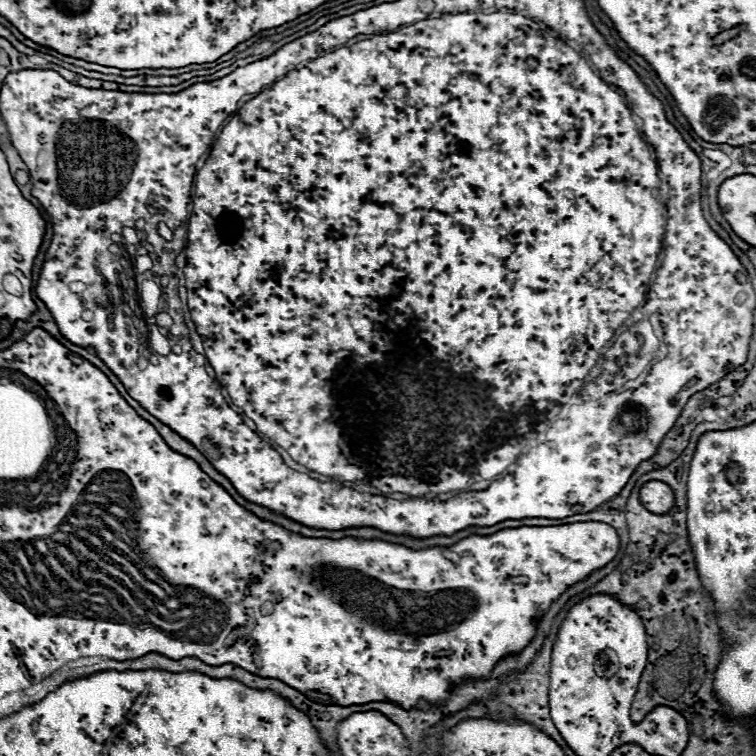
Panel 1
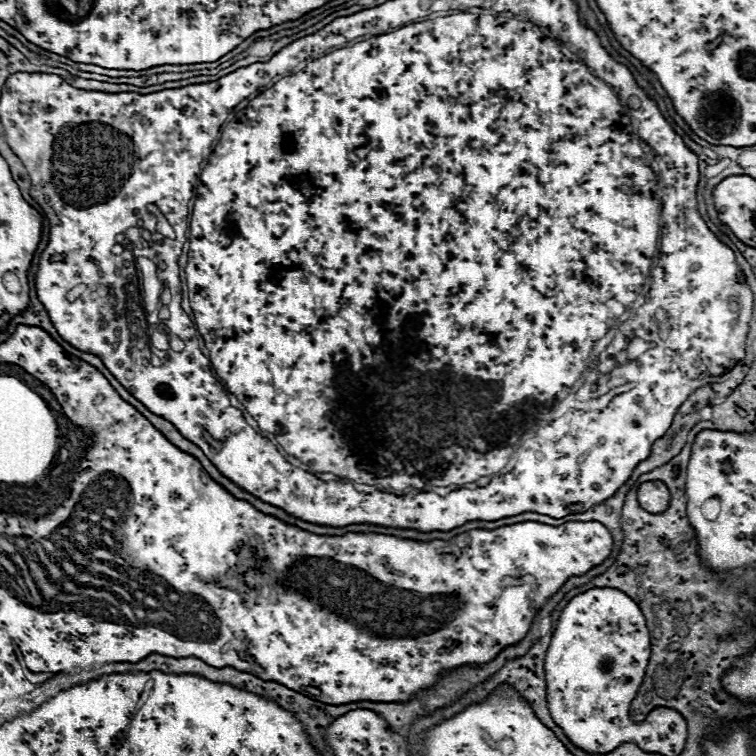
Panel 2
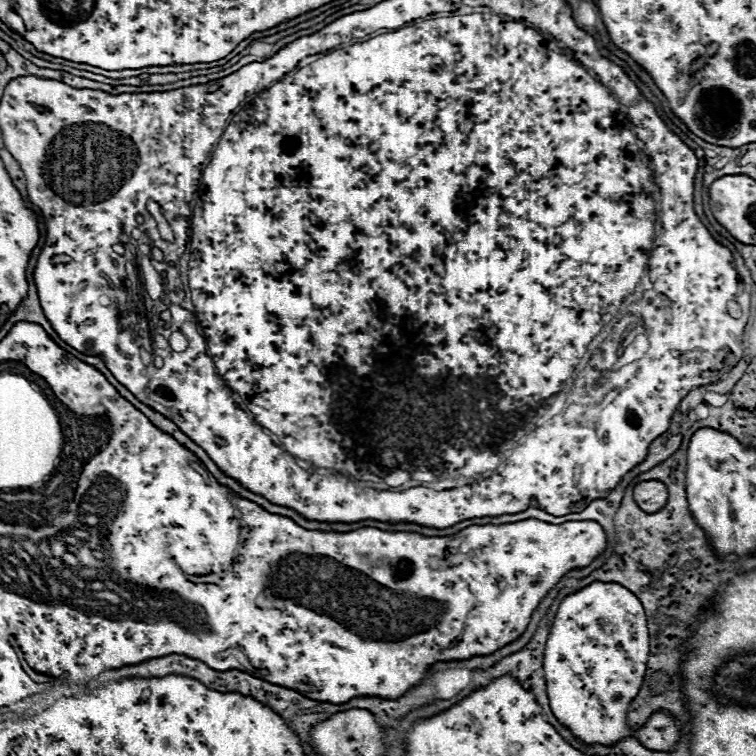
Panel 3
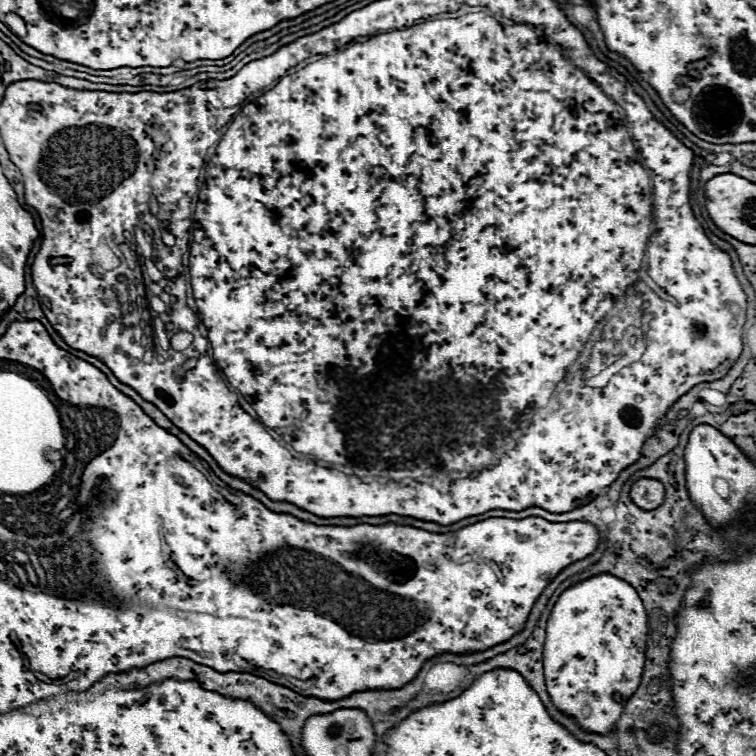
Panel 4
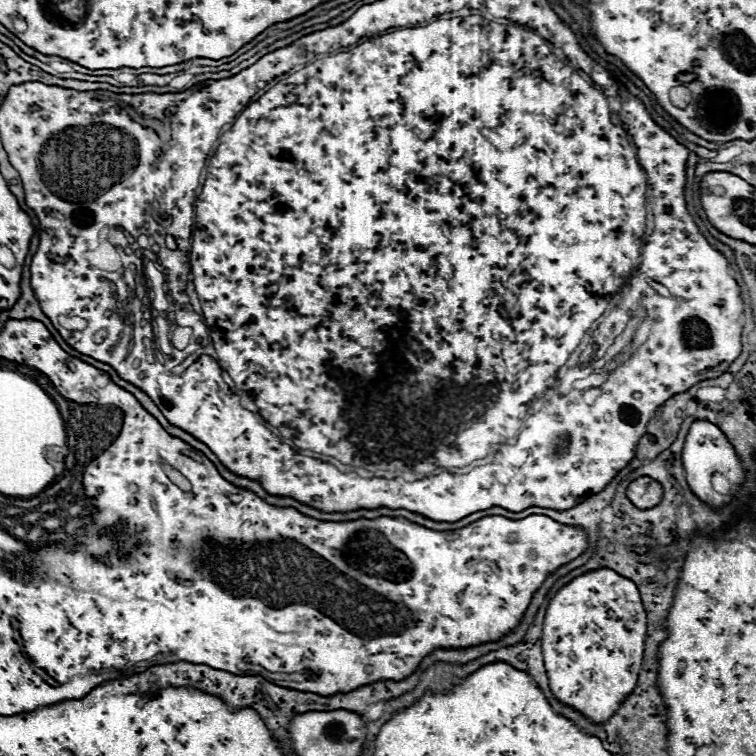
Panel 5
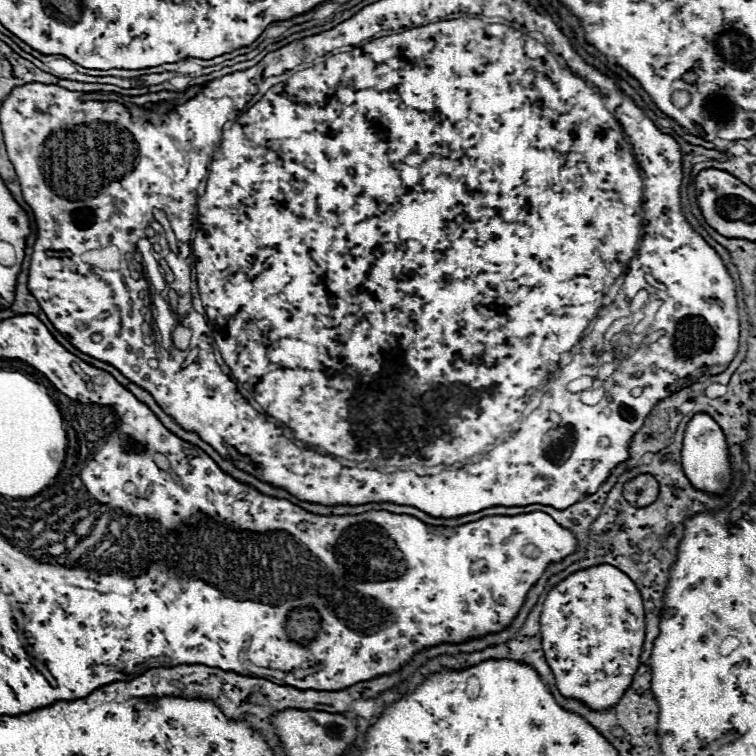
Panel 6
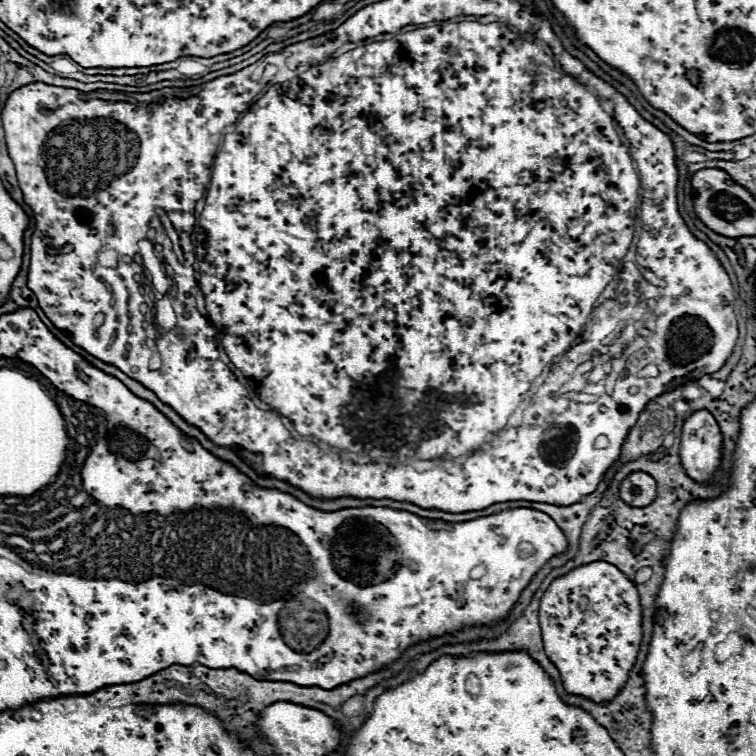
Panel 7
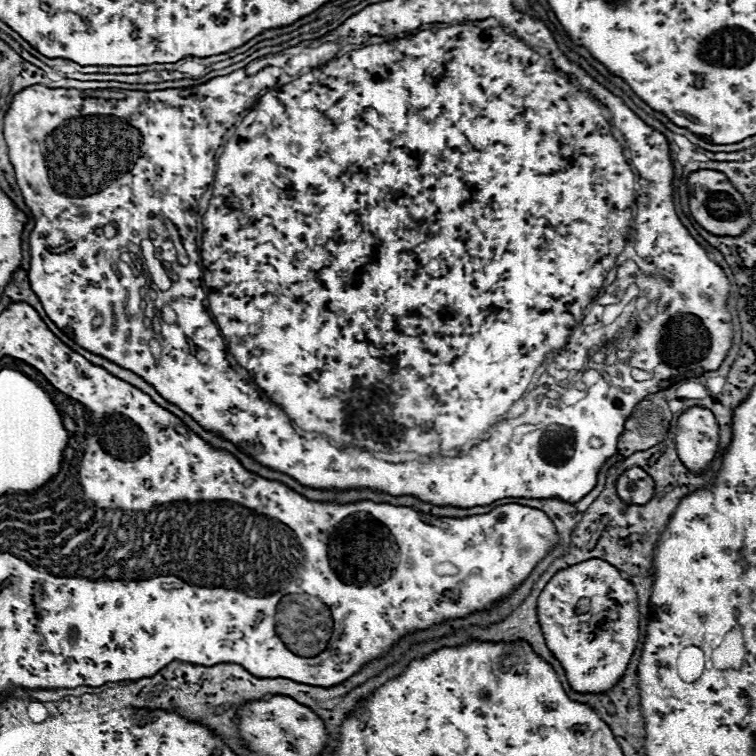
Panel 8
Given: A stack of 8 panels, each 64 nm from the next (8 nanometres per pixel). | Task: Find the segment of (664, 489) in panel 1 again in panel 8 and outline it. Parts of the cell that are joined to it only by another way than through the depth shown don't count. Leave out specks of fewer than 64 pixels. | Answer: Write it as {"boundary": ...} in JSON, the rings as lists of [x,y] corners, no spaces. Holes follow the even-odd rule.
{"boundary":[[[632,466],[618,476],[616,492],[628,504],[646,504],[654,496],[654,480],[642,468]]]}

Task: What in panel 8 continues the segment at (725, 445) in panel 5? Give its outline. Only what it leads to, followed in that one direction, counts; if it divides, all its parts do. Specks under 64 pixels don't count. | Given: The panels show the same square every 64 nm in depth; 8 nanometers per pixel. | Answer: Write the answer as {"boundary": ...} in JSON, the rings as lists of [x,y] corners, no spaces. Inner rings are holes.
{"boundary":[[[688,408],[676,424],[676,450],[692,472],[702,472],[718,450],[718,424],[708,408]]]}

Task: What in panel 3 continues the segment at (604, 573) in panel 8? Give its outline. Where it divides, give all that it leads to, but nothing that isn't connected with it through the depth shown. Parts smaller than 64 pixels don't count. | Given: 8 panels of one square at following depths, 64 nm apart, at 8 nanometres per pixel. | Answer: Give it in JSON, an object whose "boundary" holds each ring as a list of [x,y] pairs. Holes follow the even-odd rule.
{"boundary":[[[592,582],[578,592],[564,596],[552,620],[544,650],[544,674],[554,716],[560,722],[566,722],[566,726],[572,728],[572,732],[586,744],[612,744],[622,740],[622,736],[630,736],[632,732],[626,726],[626,708],[638,694],[640,680],[646,672],[646,660],[646,614],[640,600],[628,588],[616,582]]]}

